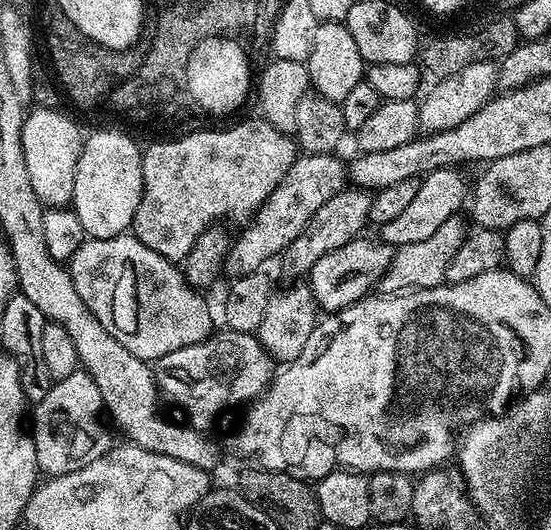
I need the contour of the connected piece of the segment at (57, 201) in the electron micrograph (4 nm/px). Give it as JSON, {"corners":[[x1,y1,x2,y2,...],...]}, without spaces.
{"corners":[[42,106,25,115,22,119,22,151,24,165,28,168,28,180,32,180,32,192,42,201,43,207,70,206,74,201,76,188,76,164,84,133,66,114,58,110,49,110]]}

